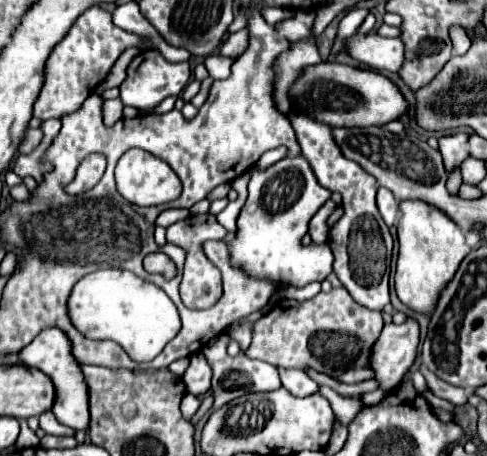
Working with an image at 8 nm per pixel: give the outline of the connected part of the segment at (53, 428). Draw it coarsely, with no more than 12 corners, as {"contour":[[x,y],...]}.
{"contour":[[51,412],[39,416],[39,426],[53,436],[75,436],[61,426]]}

